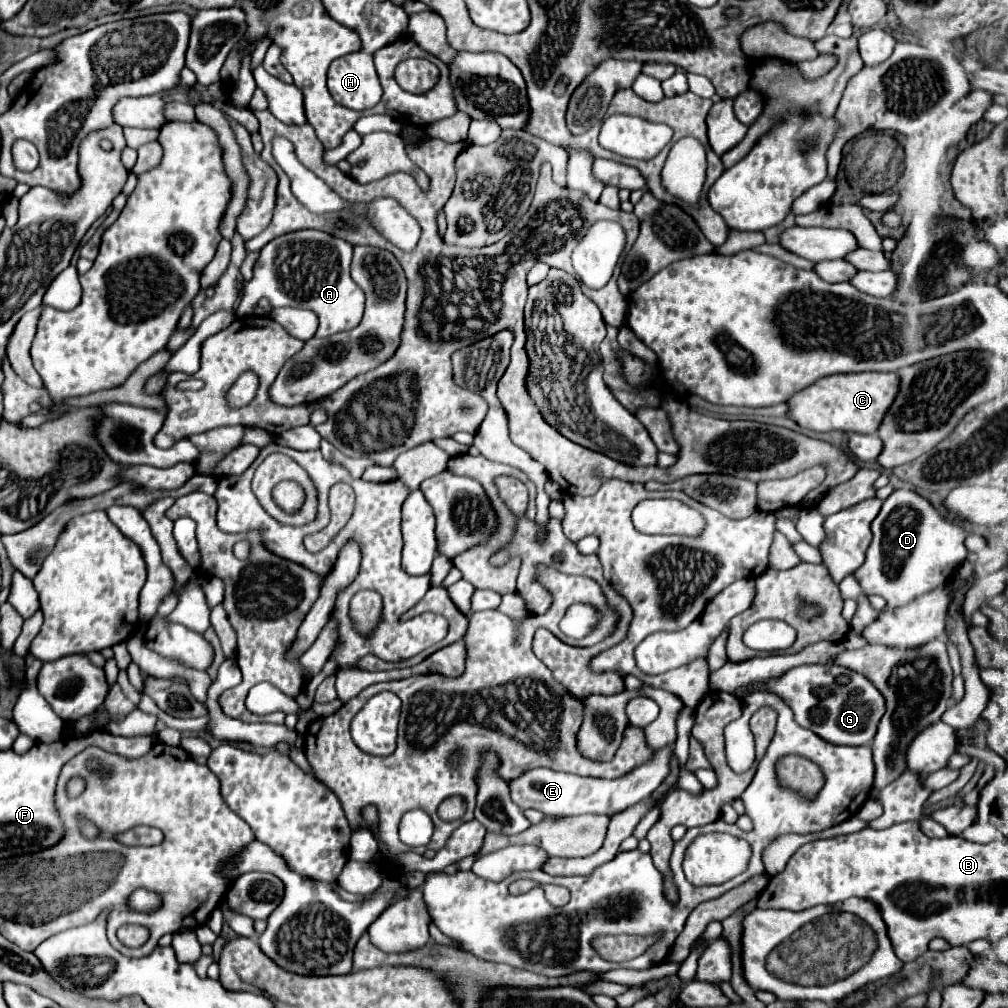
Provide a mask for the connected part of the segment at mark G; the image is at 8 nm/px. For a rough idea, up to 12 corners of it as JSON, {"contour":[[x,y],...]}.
{"contour":[[840,665],[772,681],[796,723],[834,745],[870,745],[882,693]]}

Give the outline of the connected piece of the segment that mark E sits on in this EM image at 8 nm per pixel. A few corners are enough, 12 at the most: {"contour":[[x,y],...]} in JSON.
{"contour":[[672,747],[620,779],[530,769],[508,781],[522,811],[614,815],[670,773]]}

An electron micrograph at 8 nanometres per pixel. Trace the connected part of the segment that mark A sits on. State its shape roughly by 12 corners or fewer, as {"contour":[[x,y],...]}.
{"contour":[[318,229],[264,245],[236,317],[262,297],[350,331],[364,291],[352,245]]}

